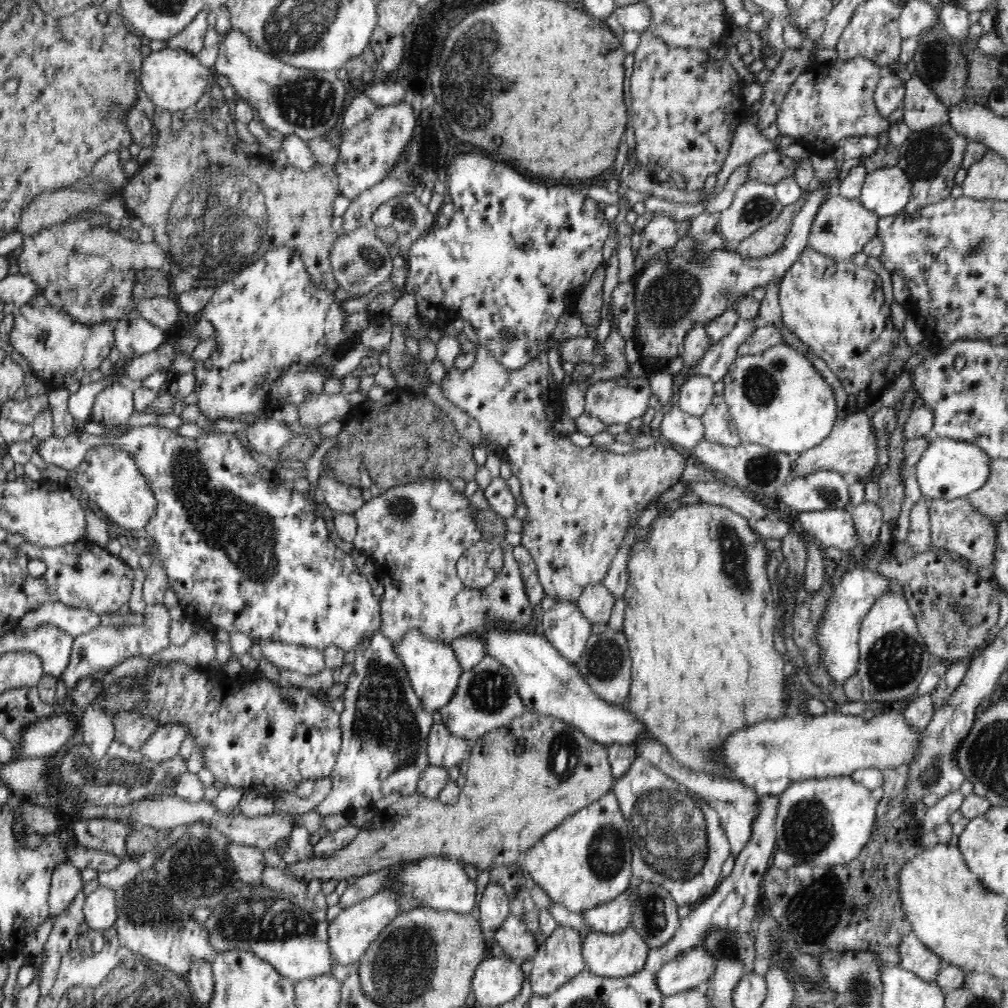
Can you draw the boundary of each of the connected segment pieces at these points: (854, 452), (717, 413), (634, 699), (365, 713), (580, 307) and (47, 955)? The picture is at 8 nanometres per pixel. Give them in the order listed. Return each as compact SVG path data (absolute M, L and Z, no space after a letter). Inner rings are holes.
M859 412L843 419L837 419L830 435L815 448L804 451L793 462L792 478L808 476L814 472L826 470L845 474L856 474L859 480L871 480L874 470L877 468L877 456L879 444L871 419Z
M715 394L710 407L701 418L705 427L705 437L723 446L737 447L741 441L732 434L731 417L727 402L722 394Z
M700 501L695 505L683 504L679 509L671 512L667 517L656 517L650 520L652 530L646 538L634 542L627 566L629 579L623 597L626 602L625 616L622 631L628 639L628 649L631 658L632 685L625 703L636 720L639 720L650 734L658 742L661 742L672 755L674 760L683 764L694 772L705 772L710 776L720 778L732 778L730 769L720 763L718 752L724 746L728 732L738 732L740 728L752 726L752 724L770 719L776 720L789 716L791 713L786 698L788 698L787 676L784 674L784 659L774 648L774 628L776 624L776 596L772 593L772 584L766 573L766 561L769 550L761 544L762 535L750 525L748 518L737 512L732 512L727 506L708 504Z
M378 628L378 632L374 632L366 645L355 652L355 660L353 663L342 664L339 668L334 669L333 679L335 684L345 683L348 679L349 682L348 688L346 688L343 694L342 712L339 713L340 728L342 731L341 747L334 768L329 774L333 785L326 798L318 804L318 814L322 817L332 813L350 814L357 808L371 808L373 803L378 802L380 798L386 796L387 794L392 794L392 792L402 792L404 795L416 793L416 786L418 786L420 774L422 774L422 772L424 772L424 770L426 770L426 768L430 765L428 762L428 751L426 750L428 750L428 734L430 734L430 728L432 728L434 721L432 720L432 712L429 712L424 708L419 696L416 695L416 692L412 689L412 684L410 683L408 677L408 671L406 671L406 667L404 667L404 663L402 663L400 655L396 653L393 642L388 637L384 636L381 633L381 629Z
M604 262L596 268L594 276L590 278L590 282L581 289L573 305L577 309L578 314L583 322L581 333L588 337L594 337L598 326L600 326L600 310L602 310L602 284L604 284Z
M82 888L72 905L61 916L54 918L54 926L42 953L43 964L39 973L39 989L42 997L50 994L56 982L62 956L69 952L70 942L85 927L83 912L85 898Z

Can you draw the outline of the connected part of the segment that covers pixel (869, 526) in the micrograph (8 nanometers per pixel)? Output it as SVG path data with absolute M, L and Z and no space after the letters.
M864 500L859 505L849 506L847 511L852 515L859 546L876 546L883 524L883 512L878 504Z

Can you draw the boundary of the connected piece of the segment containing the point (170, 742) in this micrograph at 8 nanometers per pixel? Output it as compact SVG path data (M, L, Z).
M166 723L156 728L152 736L140 746L140 753L157 763L170 760L178 755L182 742L188 736L188 725L186 723Z

